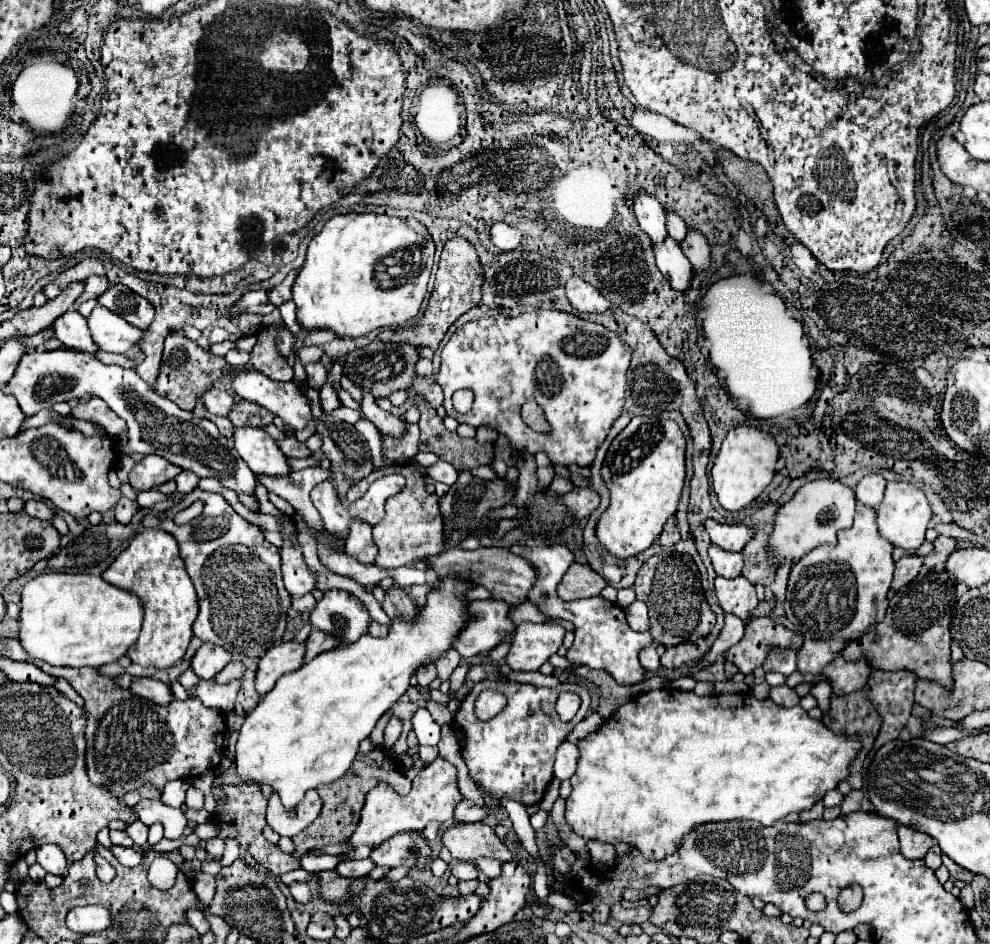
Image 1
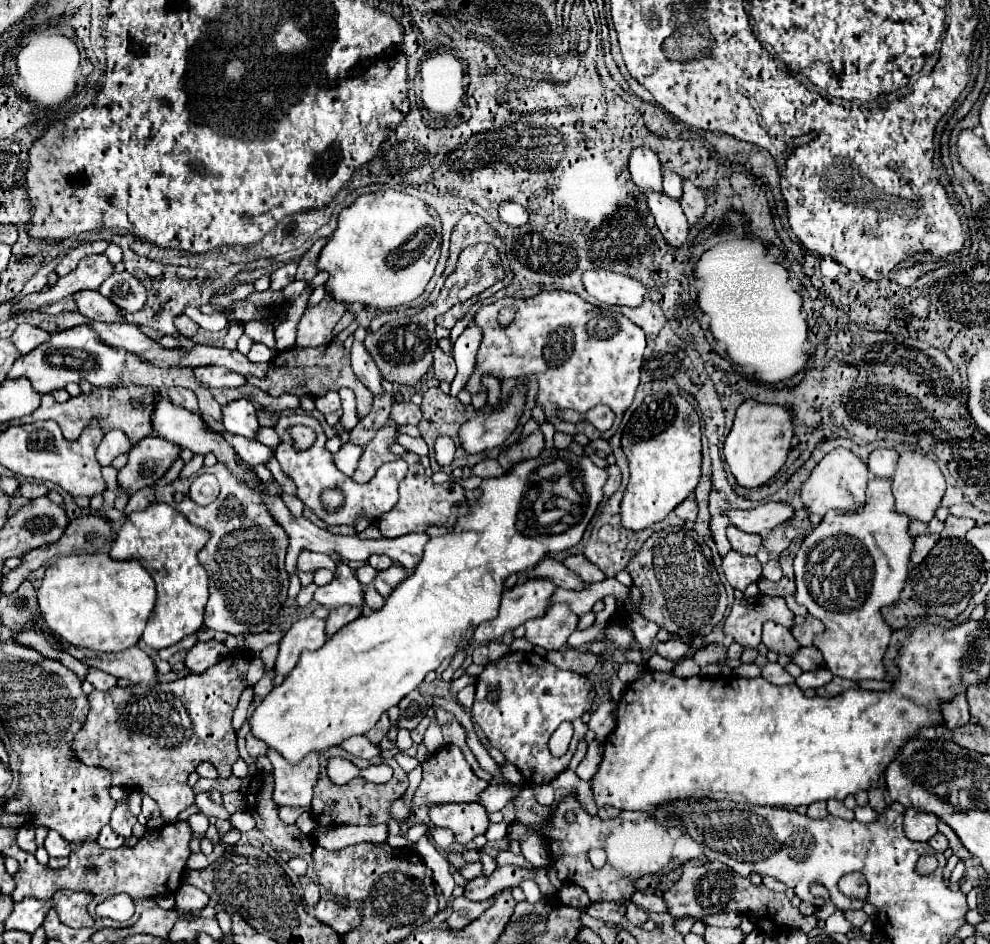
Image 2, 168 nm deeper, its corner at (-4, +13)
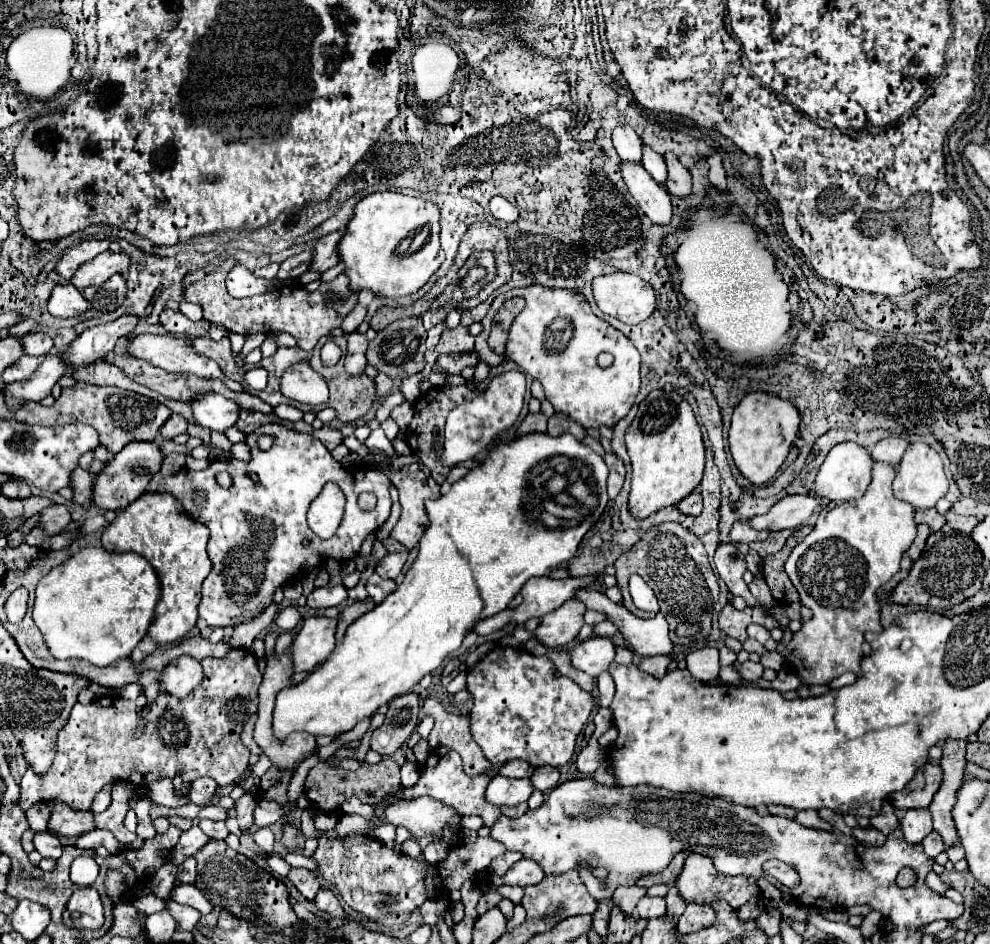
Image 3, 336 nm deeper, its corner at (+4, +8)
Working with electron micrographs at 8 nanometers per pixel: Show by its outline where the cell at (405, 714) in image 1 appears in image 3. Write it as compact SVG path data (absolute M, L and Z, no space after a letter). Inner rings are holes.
M415 692L403 694L389 702L383 726L373 732L371 750L387 756L401 748L419 724L419 696Z

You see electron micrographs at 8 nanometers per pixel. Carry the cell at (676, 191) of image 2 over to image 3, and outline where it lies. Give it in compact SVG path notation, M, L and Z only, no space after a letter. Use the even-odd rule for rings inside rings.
M643 146L643 166L645 170L655 178L655 182L659 182L661 186L665 184L667 180L667 166L665 166L665 160L661 154L657 154L653 148L649 146Z

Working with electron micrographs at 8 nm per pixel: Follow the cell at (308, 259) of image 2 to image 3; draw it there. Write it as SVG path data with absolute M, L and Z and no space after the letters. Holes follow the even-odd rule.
M331 232L327 236L321 236L317 240L315 246L315 258L311 264L311 270L317 272L325 272L329 268L333 268L335 264L339 264L339 252L337 252L337 244L343 238L343 232Z

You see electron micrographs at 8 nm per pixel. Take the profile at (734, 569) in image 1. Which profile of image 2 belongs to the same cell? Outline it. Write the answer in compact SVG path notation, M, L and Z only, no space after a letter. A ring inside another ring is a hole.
M733 525L727 527L727 539L731 543L731 549L741 555L757 555L757 551L761 549L761 541L763 541L761 535L743 533Z

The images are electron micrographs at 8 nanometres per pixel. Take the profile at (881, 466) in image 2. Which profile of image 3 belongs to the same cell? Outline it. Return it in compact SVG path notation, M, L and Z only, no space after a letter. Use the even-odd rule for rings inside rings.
M887 436L871 448L871 456L875 458L875 462L899 464L907 446L909 446L909 440L905 440L901 436Z

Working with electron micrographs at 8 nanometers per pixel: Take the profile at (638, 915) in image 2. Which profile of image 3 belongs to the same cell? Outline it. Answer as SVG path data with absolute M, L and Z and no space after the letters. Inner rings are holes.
M619 886L613 894L613 904L619 906L625 914L633 914L637 902L645 896L645 888L639 888L639 886Z

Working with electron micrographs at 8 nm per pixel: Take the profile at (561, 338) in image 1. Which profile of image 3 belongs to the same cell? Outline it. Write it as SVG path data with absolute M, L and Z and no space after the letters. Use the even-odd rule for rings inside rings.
M547 286L513 288L493 300L487 316L481 322L483 332L475 338L479 358L491 368L501 364L503 358L511 358L519 368L543 384L545 396L551 400L557 412L571 416L585 428L599 428L601 424L613 428L615 422L619 422L631 410L641 386L639 352L625 334L593 314L583 294L567 288ZM513 296L523 296L527 304L513 320L505 356L499 356L487 346L487 336L491 332L495 312L507 298ZM601 352L613 354L613 364L609 368L601 368L597 364L597 354Z

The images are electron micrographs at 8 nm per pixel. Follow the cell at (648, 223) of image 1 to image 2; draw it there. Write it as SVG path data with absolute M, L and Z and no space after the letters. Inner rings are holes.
M635 149L629 157L629 171L631 171L633 183L643 193L647 189L651 189L655 193L663 193L661 163L655 157L655 153L651 153L651 149Z

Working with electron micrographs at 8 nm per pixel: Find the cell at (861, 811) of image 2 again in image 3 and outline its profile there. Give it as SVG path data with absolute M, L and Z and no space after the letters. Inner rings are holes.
M855 828L855 830L853 830L853 836L855 836L861 844L865 844L865 846L883 846L883 844L885 844L885 836L883 836L879 830L875 830L875 828L867 828L867 830Z

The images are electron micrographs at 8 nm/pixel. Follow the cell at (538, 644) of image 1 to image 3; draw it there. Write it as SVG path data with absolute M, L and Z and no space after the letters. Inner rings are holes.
M571 600L559 606L557 610L543 616L541 626L535 630L535 636L539 642L543 642L549 648L561 648L569 642L573 642L581 630L585 604Z

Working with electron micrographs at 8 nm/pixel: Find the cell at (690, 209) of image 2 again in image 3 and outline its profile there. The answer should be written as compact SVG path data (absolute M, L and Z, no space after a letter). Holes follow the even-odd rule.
M665 154L667 162L667 190L675 196L689 196L691 192L691 174L689 170L675 158L675 154Z

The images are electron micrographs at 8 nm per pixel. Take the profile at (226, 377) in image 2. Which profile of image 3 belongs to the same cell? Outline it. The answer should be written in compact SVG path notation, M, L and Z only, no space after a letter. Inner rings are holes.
M139 334L139 336L129 336L127 338L127 354L131 354L133 358L141 358L141 360L147 360L149 364L153 366L159 366L167 372L175 372L175 374L197 374L197 376L203 376L203 378L219 378L227 384L227 388L231 388L233 392L243 392L243 386L235 380L229 380L221 368L217 366L215 360L203 356L203 354L197 354L195 348L191 344L187 344L189 340L187 338L177 338L177 336L157 336L157 334Z

